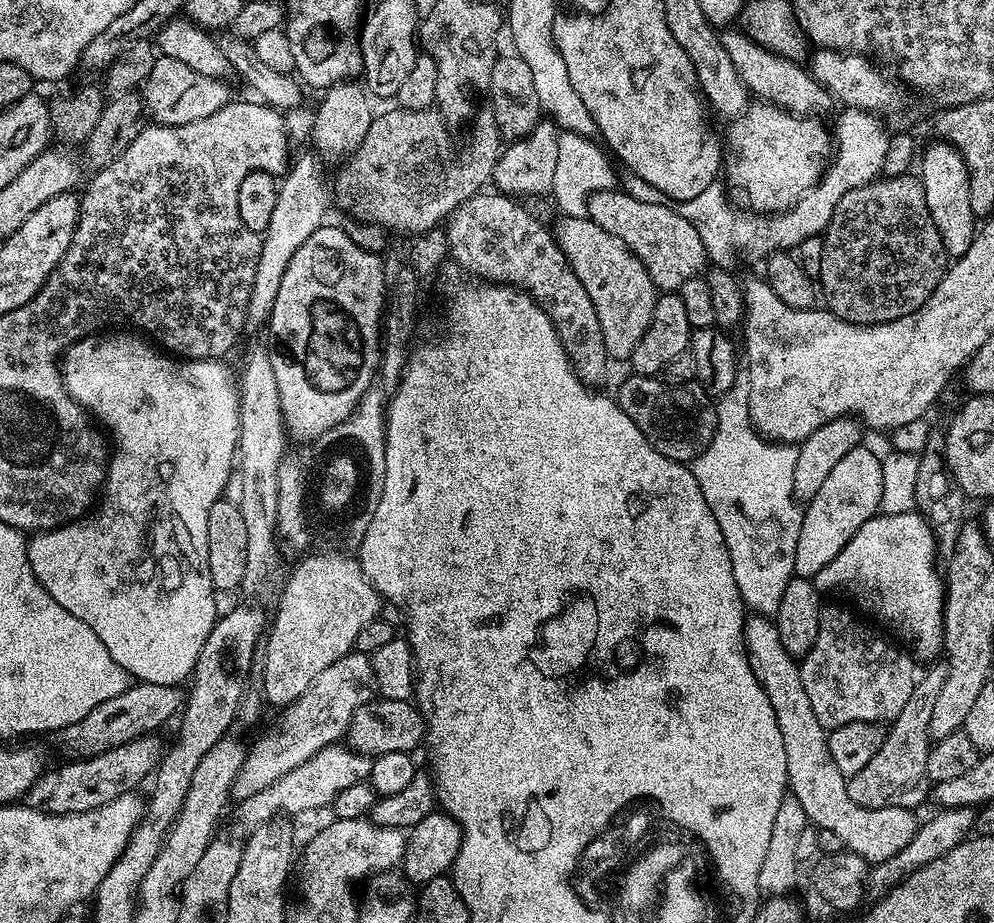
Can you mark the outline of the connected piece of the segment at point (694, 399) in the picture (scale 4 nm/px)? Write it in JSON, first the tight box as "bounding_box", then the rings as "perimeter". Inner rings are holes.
{"bounding_box":[614,374,716,462],"perimeter":[[[632,374],[629,377],[629,380],[621,382],[620,393],[615,393],[614,399],[626,418],[630,418],[630,422],[634,422],[636,429],[644,435],[646,442],[650,442],[652,449],[666,458],[681,462],[699,458],[702,450],[710,446],[710,438],[714,438],[716,406],[713,397],[706,395],[695,382],[677,386],[654,376]]]}

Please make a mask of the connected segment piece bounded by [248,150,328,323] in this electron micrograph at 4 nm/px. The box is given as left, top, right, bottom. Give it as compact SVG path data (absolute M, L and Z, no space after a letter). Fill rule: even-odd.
M307 150L300 157L291 161L290 167L283 173L278 184L278 202L274 206L274 214L270 218L270 226L262 233L264 240L258 245L258 270L254 270L254 286L250 290L248 318L253 323L263 323L272 314L274 298L278 298L278 286L282 286L282 274L286 274L286 266L290 266L290 258L298 254L298 246L314 234L325 223L324 215L328 212L328 176L324 173L325 161L315 151Z

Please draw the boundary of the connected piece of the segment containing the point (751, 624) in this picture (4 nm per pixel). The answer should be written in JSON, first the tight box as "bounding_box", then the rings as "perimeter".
{"bounding_box":[744,614,918,865],"perimeter":[[[752,614],[744,621],[744,655],[750,662],[758,686],[766,690],[770,706],[774,706],[774,718],[778,718],[778,730],[782,730],[782,746],[786,746],[786,770],[791,795],[806,810],[809,821],[819,830],[834,830],[842,838],[847,851],[858,854],[869,865],[894,858],[918,827],[916,812],[910,808],[863,808],[851,798],[846,778],[836,769],[836,758],[830,747],[830,736],[818,722],[810,698],[806,698],[806,686],[802,686],[802,674],[797,657],[791,656],[778,638],[775,623],[769,617]]]}

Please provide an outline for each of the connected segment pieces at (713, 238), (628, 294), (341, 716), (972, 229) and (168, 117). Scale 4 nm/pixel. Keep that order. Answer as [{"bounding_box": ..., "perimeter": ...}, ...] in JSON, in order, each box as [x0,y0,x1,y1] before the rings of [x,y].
[{"bounding_box":[675,108,890,266],"perimeter":[[[844,108],[841,113],[836,120],[836,132],[834,128],[834,155],[828,167],[816,185],[806,190],[806,194],[802,194],[802,198],[798,198],[798,202],[788,211],[765,214],[743,207],[735,208],[720,182],[706,186],[698,198],[682,200],[675,205],[676,212],[682,214],[682,218],[694,226],[694,230],[698,230],[698,238],[702,238],[702,246],[713,265],[728,266],[736,244],[744,248],[748,256],[767,258],[781,250],[796,250],[799,244],[815,236],[817,239],[828,229],[830,218],[834,218],[834,209],[845,194],[858,190],[858,186],[866,186],[883,173],[890,132],[880,125],[881,117],[875,111],[866,112],[861,108]]]},{"bounding_box":[554,215,658,361],"perimeter":[[[561,215],[559,219],[556,228],[554,227],[556,244],[564,251],[574,274],[578,274],[578,282],[586,286],[590,302],[594,302],[609,357],[613,361],[627,361],[634,354],[634,346],[642,342],[646,326],[650,326],[658,289],[654,286],[650,274],[646,274],[646,266],[642,266],[642,262],[629,250],[626,242],[622,242],[622,238],[606,234],[606,230],[589,220],[587,215]]]},{"bounding_box":[231,650,376,801],"perimeter":[[[353,650],[342,658],[338,658],[331,666],[326,666],[326,670],[322,670],[322,674],[318,674],[318,678],[314,678],[314,682],[306,690],[306,694],[302,694],[294,703],[283,709],[284,725],[281,726],[280,732],[274,733],[273,736],[262,737],[252,749],[251,747],[247,749],[242,766],[238,770],[238,778],[234,778],[231,795],[237,801],[250,798],[250,794],[258,794],[262,790],[266,790],[266,786],[278,782],[278,778],[282,778],[282,774],[290,774],[290,770],[294,770],[294,766],[302,766],[302,762],[306,762],[306,758],[318,754],[318,750],[343,741],[347,737],[348,727],[356,711],[374,699],[375,687],[376,679],[372,673],[372,662],[365,653]]]},{"bounding_box":[918,142,978,258],"perimeter":[[[936,142],[928,149],[923,149],[918,160],[920,172],[918,179],[926,190],[926,206],[930,206],[930,214],[934,218],[934,226],[938,226],[938,234],[942,234],[944,249],[949,257],[955,258],[970,250],[970,242],[978,231],[978,218],[970,206],[970,182],[968,167],[962,154],[953,144]]]},{"bounding_box":[142,55,230,123],"perimeter":[[[157,55],[154,70],[150,70],[148,79],[142,85],[142,99],[155,123],[198,122],[198,118],[207,118],[230,103],[228,88],[224,83],[219,76],[207,76],[198,74],[198,70],[190,70],[190,66],[178,62],[178,58]]]}]

